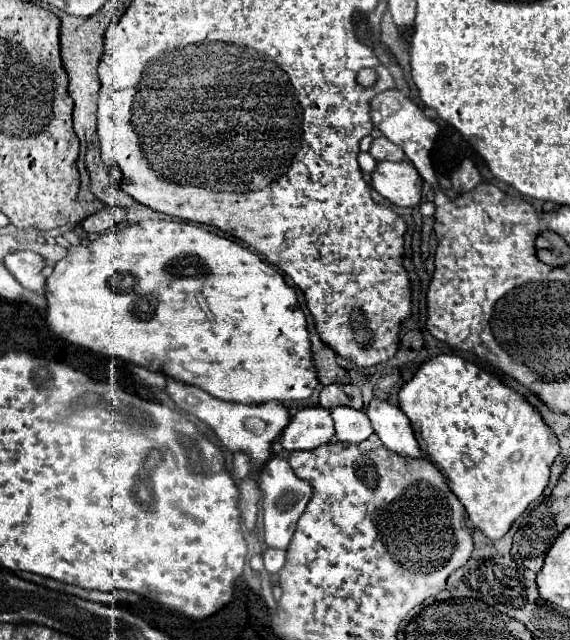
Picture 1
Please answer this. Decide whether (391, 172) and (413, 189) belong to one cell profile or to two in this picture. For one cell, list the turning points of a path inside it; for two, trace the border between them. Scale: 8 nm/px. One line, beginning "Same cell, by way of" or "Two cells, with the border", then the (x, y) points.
Same cell, by way of (400, 181)

